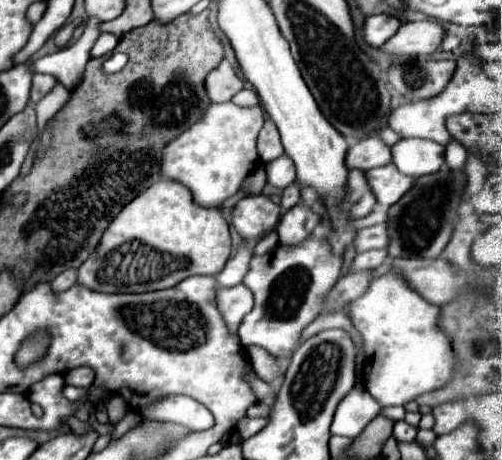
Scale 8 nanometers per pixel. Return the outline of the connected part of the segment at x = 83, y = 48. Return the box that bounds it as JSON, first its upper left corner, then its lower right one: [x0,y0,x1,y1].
[31,17,101,91]

